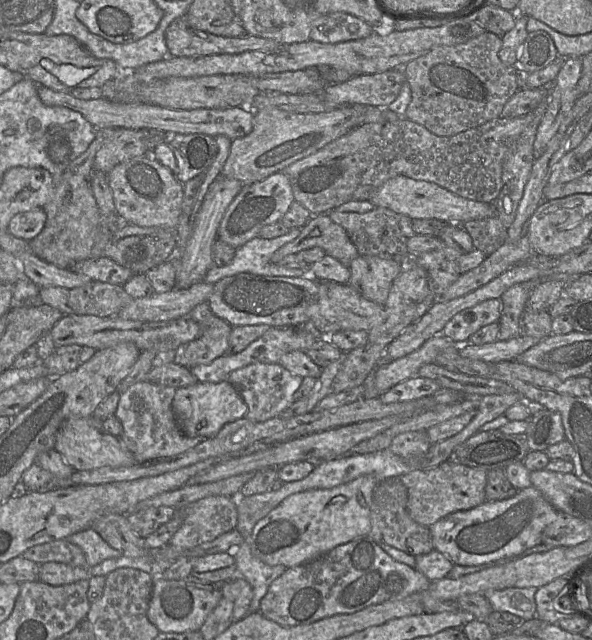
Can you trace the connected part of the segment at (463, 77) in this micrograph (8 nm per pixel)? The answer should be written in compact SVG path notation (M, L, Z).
M486 31L481 35L469 39L468 41L455 44L455 45L443 45L438 46L427 53L419 56L418 58L408 62L402 67L402 71L406 78L406 84L409 86L411 91L411 101L406 108L404 117L410 121L413 121L423 127L425 127L431 133L438 135L438 136L452 136L458 133L467 131L469 129L476 128L480 125L483 125L486 122L491 120L497 119L501 117L502 110L508 100L518 91L518 80L516 76L516 68L515 65L506 65L504 64L499 58L499 51L502 46L502 37Z

